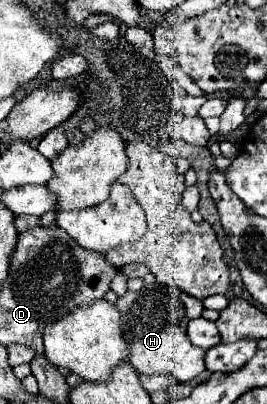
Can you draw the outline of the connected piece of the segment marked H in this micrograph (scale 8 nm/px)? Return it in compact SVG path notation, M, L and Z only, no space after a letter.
M145 285L139 293L125 293L115 307L121 313L121 331L129 345L129 363L141 375L173 375L177 381L191 381L203 369L205 353L187 339L187 323L201 317L203 303L175 287Z

